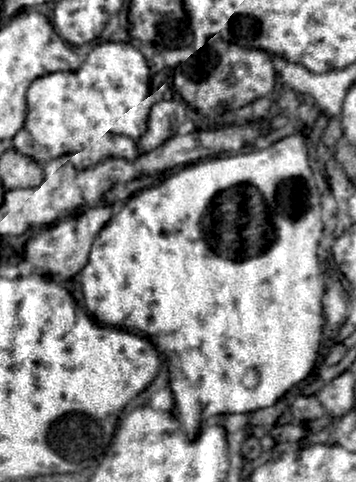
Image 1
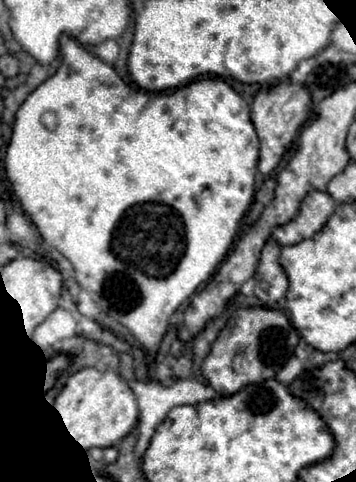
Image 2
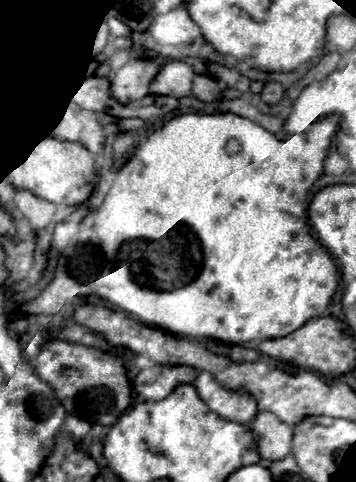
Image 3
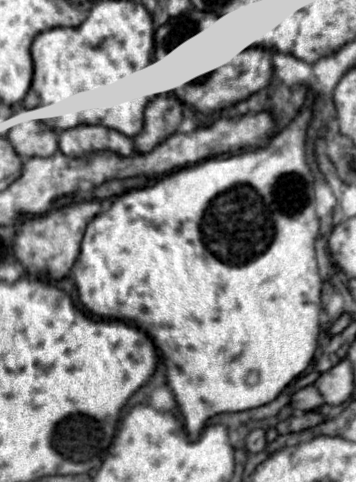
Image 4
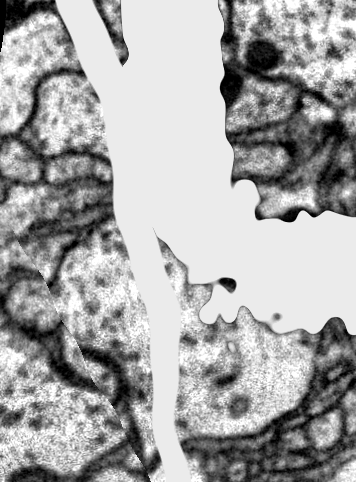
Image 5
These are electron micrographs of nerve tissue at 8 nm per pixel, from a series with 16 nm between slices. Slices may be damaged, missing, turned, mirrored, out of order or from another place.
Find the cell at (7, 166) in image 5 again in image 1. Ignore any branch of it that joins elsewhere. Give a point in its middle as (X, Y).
(16, 171)

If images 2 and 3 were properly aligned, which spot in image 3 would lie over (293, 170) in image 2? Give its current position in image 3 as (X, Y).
(270, 374)

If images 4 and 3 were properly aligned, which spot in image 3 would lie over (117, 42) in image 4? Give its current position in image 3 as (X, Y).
(146, 443)

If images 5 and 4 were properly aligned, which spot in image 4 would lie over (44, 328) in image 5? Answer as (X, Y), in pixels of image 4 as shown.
(58, 274)

